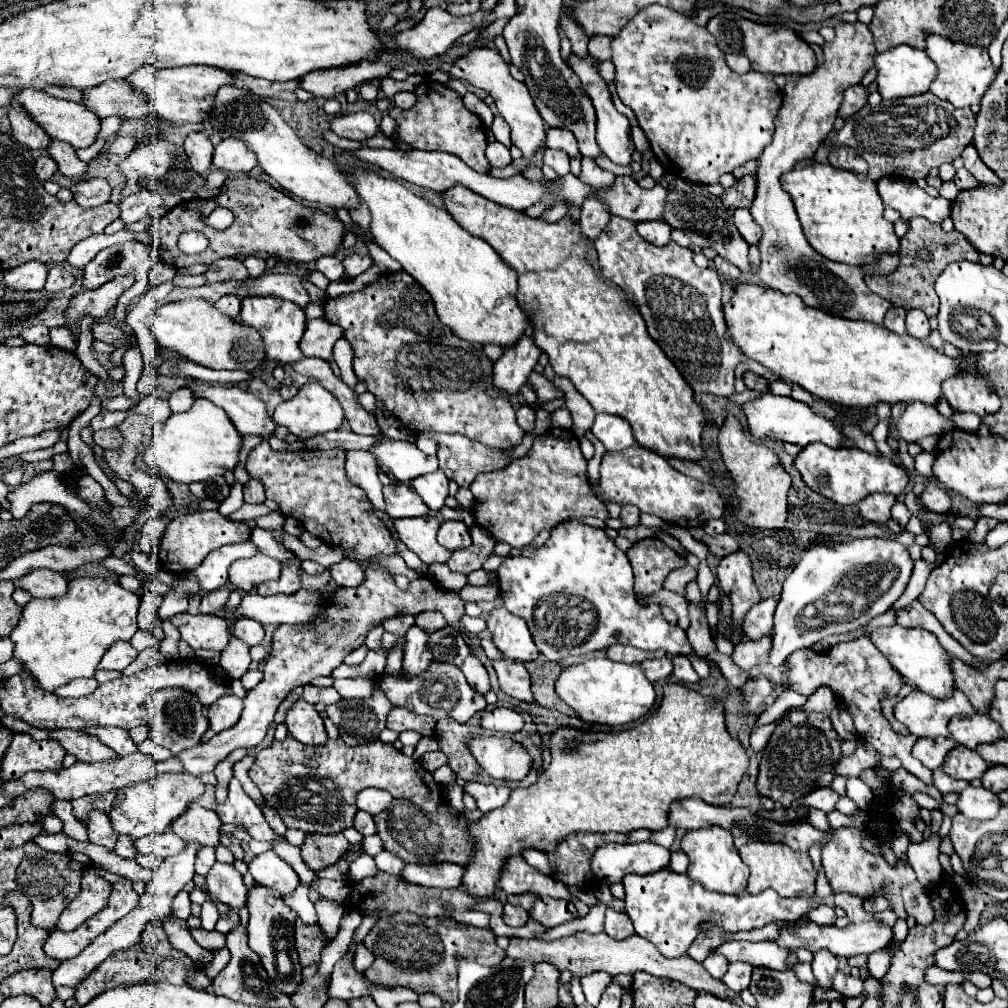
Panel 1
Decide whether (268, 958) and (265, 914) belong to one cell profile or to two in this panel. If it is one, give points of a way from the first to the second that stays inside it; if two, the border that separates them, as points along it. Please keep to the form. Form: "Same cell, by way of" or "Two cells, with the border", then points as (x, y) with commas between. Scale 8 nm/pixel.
Same cell, by way of (263, 936)

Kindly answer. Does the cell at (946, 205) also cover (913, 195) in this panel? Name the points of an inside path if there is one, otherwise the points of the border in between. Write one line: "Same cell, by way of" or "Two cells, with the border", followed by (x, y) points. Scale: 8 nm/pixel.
Same cell, by way of (925, 212)

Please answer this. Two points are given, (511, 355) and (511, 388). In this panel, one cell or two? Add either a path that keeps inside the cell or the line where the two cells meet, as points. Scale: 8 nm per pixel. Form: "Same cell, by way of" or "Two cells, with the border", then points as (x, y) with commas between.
Same cell, by way of (506, 382)

